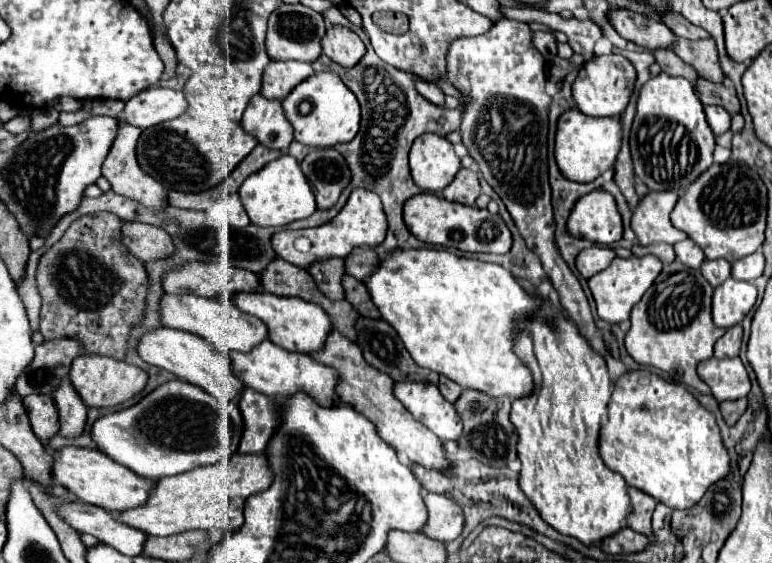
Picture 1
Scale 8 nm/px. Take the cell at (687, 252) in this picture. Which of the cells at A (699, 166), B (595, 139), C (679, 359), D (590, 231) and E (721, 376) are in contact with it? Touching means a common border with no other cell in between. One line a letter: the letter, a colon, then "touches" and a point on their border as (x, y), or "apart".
A: apart
B: apart
C: touches (686, 265)
D: apart
E: apart

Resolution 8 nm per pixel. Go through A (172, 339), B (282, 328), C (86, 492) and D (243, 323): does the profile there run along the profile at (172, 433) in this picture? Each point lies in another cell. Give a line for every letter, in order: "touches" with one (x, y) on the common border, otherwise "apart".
A: touches (192, 384)
B: apart
C: touches (123, 465)
D: apart

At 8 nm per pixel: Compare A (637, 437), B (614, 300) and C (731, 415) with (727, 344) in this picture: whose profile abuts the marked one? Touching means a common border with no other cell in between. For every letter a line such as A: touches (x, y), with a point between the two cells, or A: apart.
A: apart
B: apart
C: apart

